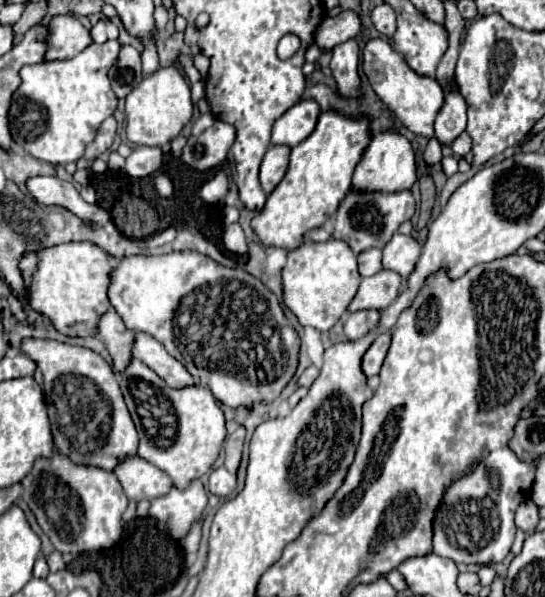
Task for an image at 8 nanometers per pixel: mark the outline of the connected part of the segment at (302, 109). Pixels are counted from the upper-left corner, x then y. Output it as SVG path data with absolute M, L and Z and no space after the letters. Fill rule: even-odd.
M301 100L289 108L281 118L277 118L271 134L273 144L295 146L303 142L317 126L321 106L315 100Z

